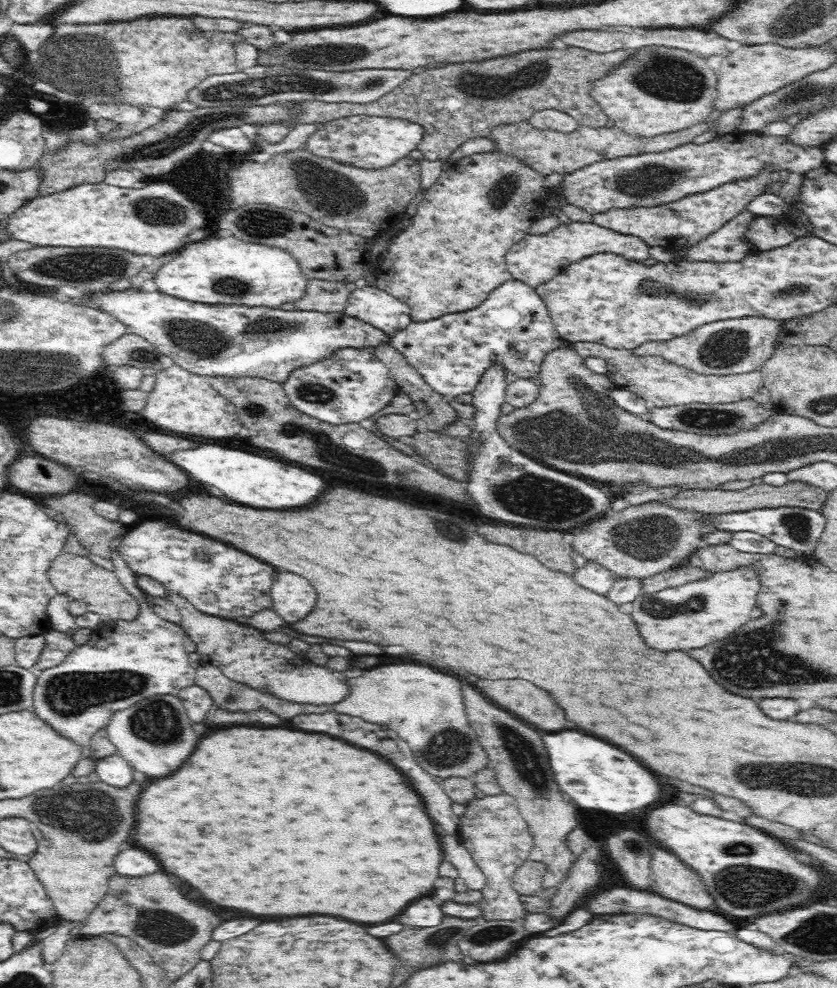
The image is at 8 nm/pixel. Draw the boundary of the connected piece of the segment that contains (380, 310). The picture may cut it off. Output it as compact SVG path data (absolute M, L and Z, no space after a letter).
M370 285L350 292L343 312L390 337L411 323L408 304Z

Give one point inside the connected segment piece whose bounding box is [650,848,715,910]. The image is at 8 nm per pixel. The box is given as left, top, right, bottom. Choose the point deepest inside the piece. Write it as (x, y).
(674, 879)

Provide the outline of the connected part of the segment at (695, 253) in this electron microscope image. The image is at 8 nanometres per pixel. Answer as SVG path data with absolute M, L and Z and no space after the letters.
M743 211L730 219L722 228L703 238L689 248L681 260L699 262L738 262L758 253L756 245L748 239L748 232L756 215L752 211Z

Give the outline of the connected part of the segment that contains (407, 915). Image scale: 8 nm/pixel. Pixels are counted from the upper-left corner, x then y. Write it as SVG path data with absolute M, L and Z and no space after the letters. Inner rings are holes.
M420 898L412 906L408 906L396 920L414 928L438 926L445 915L440 906L441 903L437 900L434 902L432 898Z

